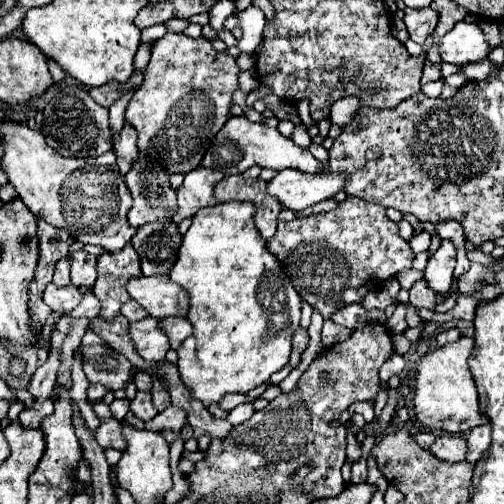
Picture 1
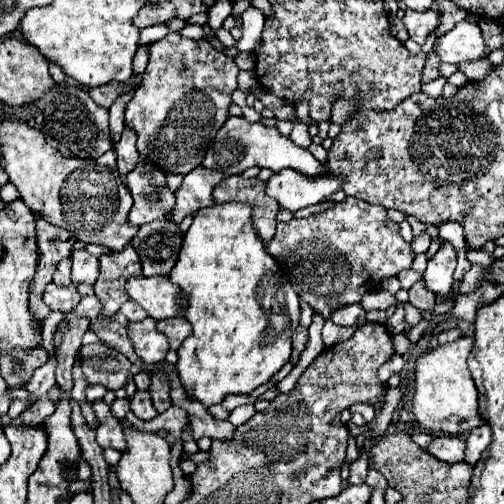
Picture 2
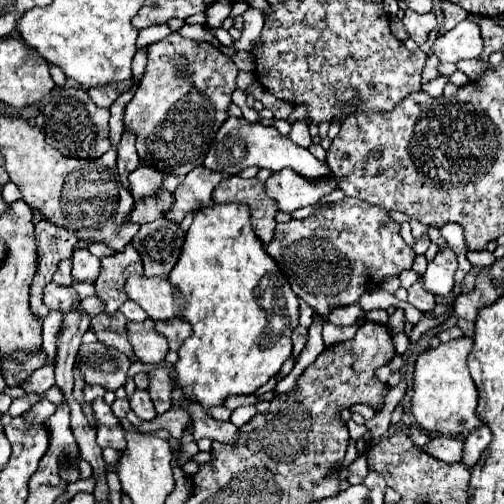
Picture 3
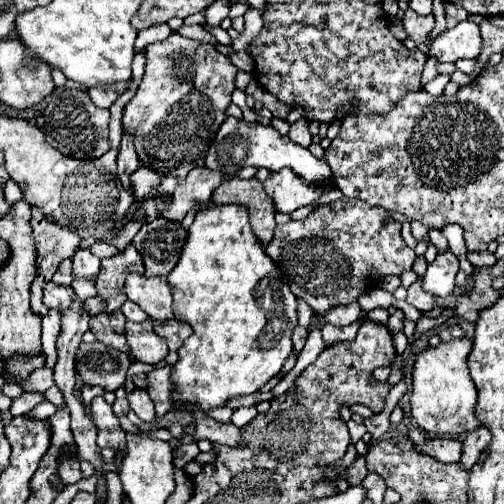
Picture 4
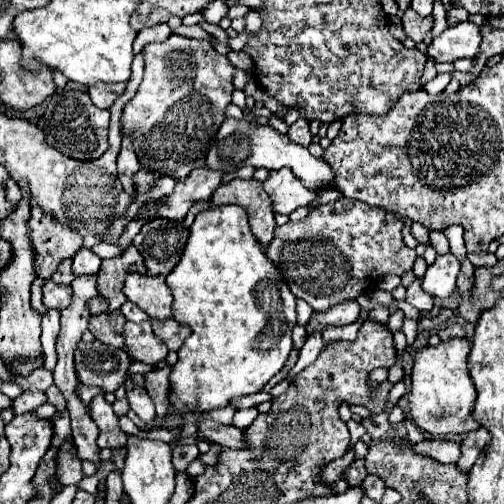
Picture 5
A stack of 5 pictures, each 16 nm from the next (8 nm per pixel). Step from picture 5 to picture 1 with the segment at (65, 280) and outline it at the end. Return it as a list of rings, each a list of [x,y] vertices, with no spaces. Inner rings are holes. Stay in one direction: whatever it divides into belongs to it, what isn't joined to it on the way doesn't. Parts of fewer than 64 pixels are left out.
[[[60,260],[60,264],[56,264],[56,270],[54,270],[54,284],[56,286],[66,286],[70,284],[70,272],[68,272],[68,264],[70,260]]]

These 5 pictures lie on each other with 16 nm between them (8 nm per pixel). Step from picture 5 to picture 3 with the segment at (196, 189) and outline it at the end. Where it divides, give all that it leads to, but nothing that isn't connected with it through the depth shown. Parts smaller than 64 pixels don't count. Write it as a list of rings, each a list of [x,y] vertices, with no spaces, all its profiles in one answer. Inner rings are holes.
[[[204,166],[194,168],[174,190],[174,204],[164,212],[164,216],[172,222],[182,222],[190,210],[212,206],[212,192],[220,184],[220,180],[222,172],[214,172]]]

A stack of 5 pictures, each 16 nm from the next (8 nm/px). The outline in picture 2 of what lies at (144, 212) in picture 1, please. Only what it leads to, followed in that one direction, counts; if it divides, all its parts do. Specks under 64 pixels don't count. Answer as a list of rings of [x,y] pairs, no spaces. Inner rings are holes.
[[[130,172],[128,174],[128,188],[134,198],[134,206],[128,214],[130,222],[142,226],[152,220],[166,218],[172,212],[174,192],[166,186],[164,172]]]

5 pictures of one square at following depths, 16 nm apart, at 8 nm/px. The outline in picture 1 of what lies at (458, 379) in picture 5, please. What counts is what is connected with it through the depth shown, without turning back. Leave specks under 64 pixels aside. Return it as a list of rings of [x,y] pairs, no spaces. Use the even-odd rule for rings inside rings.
[[[462,336],[452,344],[440,346],[418,360],[416,384],[414,384],[414,414],[416,420],[430,428],[442,430],[448,434],[462,434],[486,422],[486,416],[480,412],[476,384],[468,370],[468,356],[474,348],[474,338]]]

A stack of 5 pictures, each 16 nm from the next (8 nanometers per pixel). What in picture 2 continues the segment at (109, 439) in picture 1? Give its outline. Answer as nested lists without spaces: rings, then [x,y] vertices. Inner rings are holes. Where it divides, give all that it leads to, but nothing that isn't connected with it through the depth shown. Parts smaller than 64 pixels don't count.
[[[102,398],[92,402],[92,410],[94,410],[96,420],[98,420],[98,428],[96,428],[98,446],[114,448],[114,450],[122,452],[126,448],[126,440],[124,440],[124,432],[122,432],[120,420],[112,416],[110,406]]]

